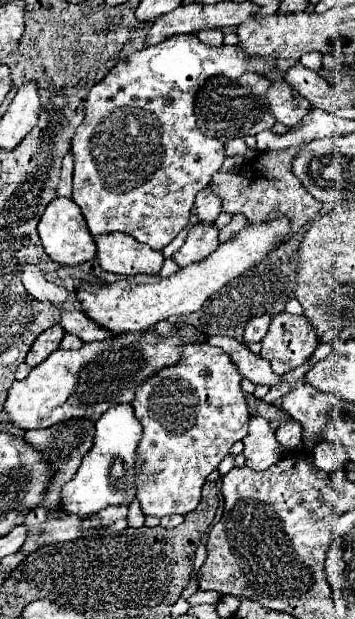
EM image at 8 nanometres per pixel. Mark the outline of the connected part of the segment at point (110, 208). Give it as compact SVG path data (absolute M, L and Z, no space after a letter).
M174 35L166 41L146 47L120 59L106 77L96 83L90 91L84 121L76 129L72 137L72 155L74 155L74 203L82 209L88 231L92 237L106 233L128 233L140 243L152 249L164 249L186 225L190 217L190 207L194 205L194 197L200 189L204 189L214 171L220 169L226 159L224 143L212 141L202 135L196 125L194 115L194 99L202 83L210 77L232 77L238 79L244 73L260 73L266 79L272 79L272 87L268 91L270 111L276 121L286 127L294 127L302 121L302 117L310 111L310 103L298 97L294 89L286 85L284 79L276 79L276 61L274 59L250 59L236 45L220 45L208 47L200 43L196 35Z

